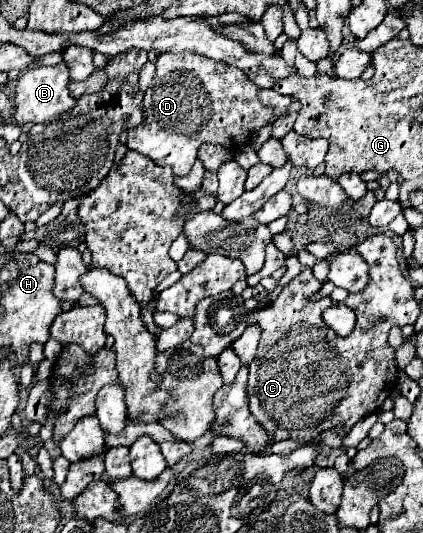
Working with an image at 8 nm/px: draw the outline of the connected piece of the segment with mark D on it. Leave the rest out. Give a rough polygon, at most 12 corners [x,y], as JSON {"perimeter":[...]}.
{"perimeter":[[194,52],[160,54],[126,146],[186,176],[204,142],[272,120],[258,86]]}

